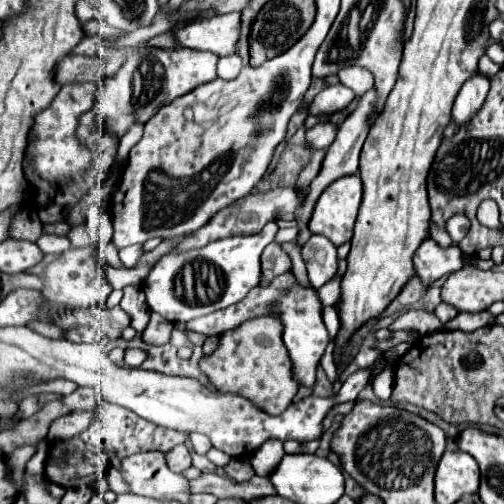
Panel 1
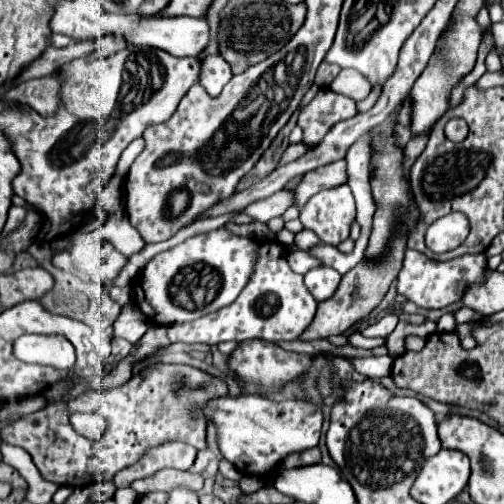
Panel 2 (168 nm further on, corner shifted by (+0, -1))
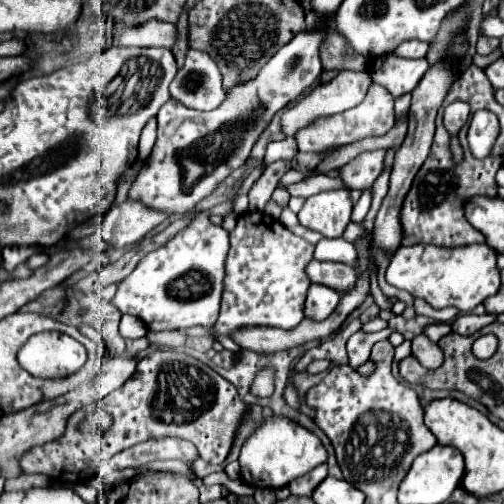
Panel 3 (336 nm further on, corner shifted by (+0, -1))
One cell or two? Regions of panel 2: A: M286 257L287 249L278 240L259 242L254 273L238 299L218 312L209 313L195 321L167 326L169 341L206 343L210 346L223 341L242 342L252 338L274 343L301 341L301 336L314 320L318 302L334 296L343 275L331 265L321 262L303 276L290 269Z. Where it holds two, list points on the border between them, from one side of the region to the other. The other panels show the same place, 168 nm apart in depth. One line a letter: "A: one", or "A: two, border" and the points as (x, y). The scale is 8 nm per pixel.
A: two, border (303, 276), (302, 280), (305, 287), (317, 302)

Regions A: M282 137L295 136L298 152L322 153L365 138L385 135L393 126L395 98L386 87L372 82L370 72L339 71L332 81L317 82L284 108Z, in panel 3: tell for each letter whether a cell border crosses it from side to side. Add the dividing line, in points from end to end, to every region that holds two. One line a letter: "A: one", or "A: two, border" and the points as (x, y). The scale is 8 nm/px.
A: two, border (372, 82), (357, 104), (342, 112), (318, 118), (312, 124), (301, 128), (295, 136)

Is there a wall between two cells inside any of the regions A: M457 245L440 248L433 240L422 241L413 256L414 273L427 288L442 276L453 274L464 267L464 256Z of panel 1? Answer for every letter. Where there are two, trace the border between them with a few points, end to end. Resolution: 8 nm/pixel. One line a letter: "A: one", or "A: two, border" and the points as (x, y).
A: one

